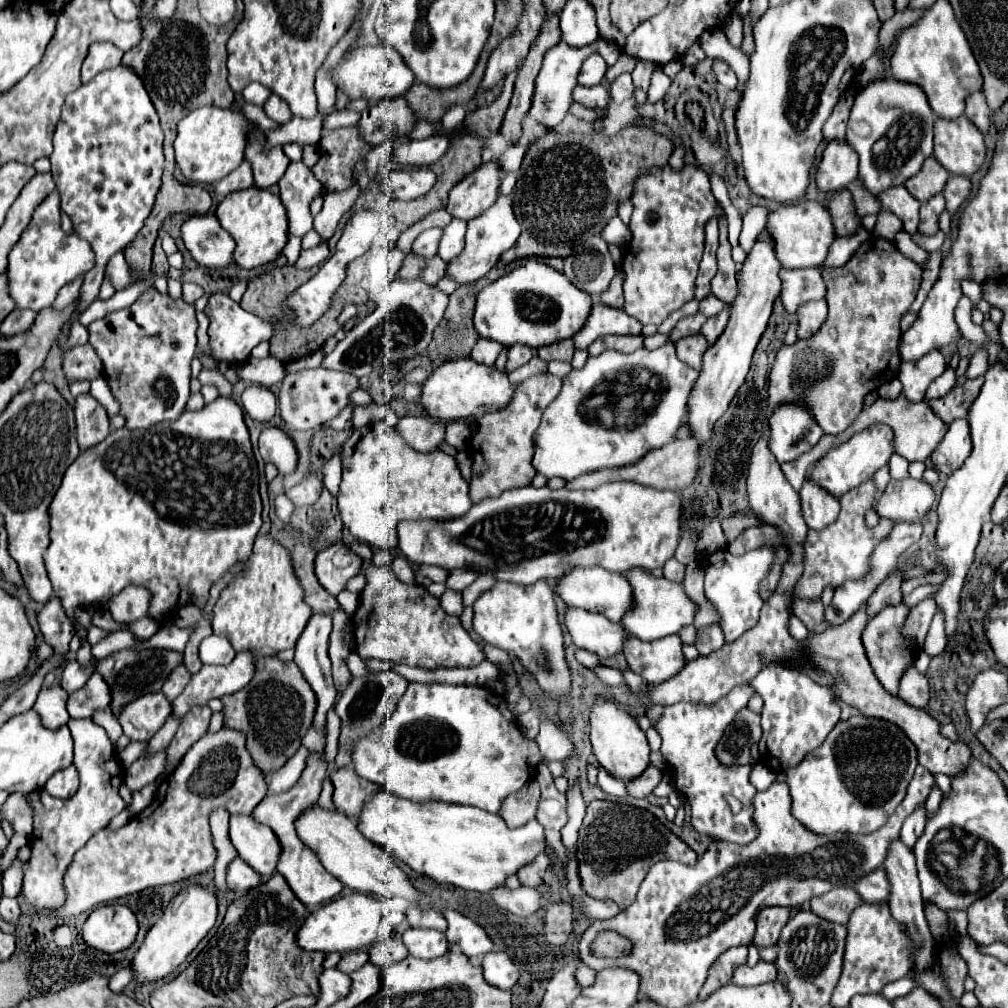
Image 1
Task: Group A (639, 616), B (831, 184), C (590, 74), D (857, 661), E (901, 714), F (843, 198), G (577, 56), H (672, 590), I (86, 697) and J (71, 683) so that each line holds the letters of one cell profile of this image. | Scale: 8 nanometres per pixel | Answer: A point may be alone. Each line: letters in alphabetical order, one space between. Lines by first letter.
A H
B
C
D E
F
G
I
J

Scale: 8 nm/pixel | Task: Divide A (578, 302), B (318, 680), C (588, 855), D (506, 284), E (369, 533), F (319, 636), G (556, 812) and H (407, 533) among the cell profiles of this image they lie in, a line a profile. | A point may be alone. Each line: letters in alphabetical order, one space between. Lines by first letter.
A D
B F
C
E
G
H

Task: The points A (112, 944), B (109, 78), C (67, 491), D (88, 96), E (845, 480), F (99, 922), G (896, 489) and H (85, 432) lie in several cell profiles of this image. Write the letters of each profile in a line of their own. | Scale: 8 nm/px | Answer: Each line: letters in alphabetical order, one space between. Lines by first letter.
A F
B D
C
E
G
H

